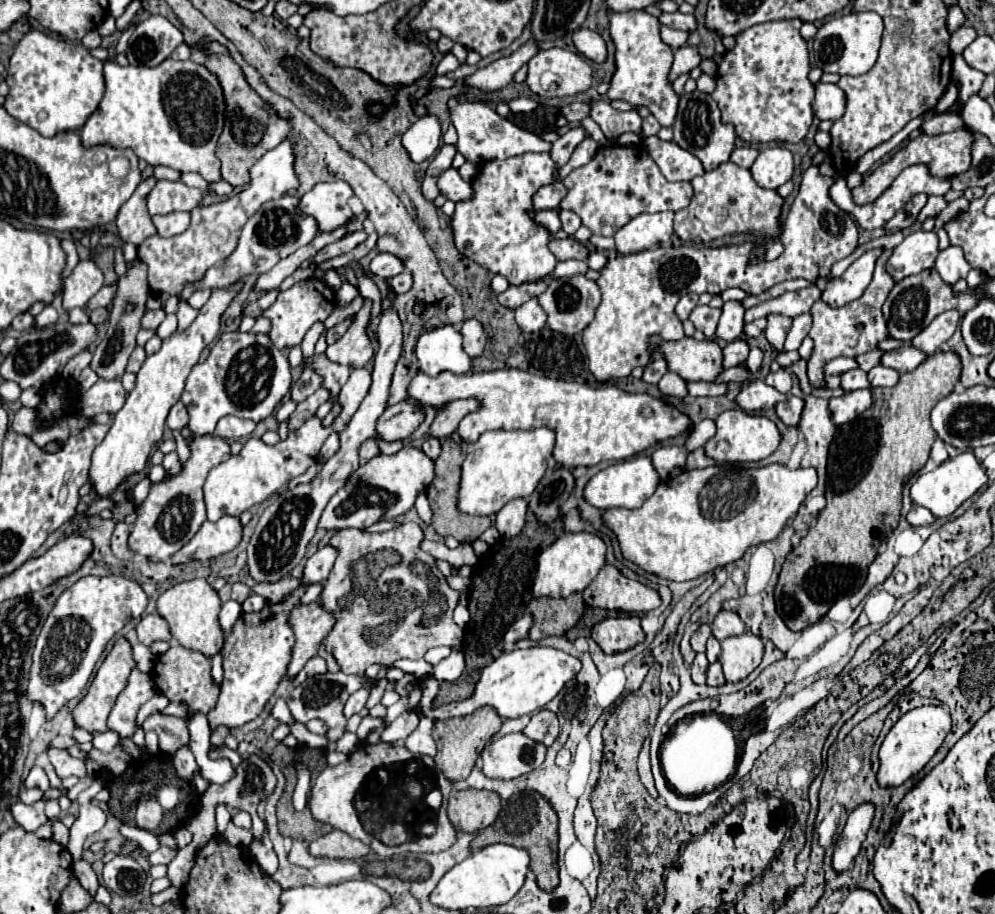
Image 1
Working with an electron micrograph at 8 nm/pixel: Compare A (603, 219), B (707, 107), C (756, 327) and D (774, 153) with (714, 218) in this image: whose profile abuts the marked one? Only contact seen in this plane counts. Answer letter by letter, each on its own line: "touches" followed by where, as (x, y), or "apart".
A: touches (691, 198)
B: touches (717, 166)
C: apart
D: touches (758, 183)

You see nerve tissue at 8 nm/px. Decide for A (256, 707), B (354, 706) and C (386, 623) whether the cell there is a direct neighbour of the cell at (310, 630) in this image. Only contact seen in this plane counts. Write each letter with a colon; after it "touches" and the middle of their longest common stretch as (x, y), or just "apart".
A: touches (293, 635)
B: apart
C: touches (333, 615)

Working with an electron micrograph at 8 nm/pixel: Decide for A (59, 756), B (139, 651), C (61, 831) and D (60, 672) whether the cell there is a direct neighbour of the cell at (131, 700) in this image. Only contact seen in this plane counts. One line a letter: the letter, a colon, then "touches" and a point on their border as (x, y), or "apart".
A: apart
B: touches (141, 670)
C: apart
D: apart

